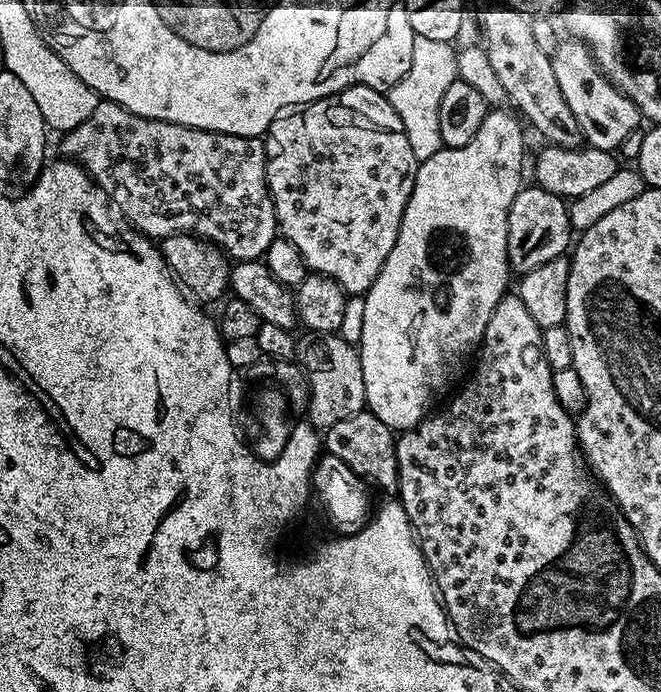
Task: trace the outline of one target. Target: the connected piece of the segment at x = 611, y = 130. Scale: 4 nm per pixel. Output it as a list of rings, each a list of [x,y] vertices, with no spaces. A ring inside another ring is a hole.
[[[561,39],[551,58],[554,78],[558,78],[558,86],[562,86],[562,98],[566,98],[566,106],[570,106],[574,118],[578,118],[585,141],[594,148],[619,149],[620,143],[641,127],[640,107],[610,83],[597,66],[588,45],[581,40]]]

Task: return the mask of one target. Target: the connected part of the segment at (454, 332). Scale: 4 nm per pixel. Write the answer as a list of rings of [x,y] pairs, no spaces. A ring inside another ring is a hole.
[[[508,110],[485,111],[484,120],[478,126],[474,138],[461,148],[441,147],[429,160],[419,161],[416,169],[416,181],[412,187],[412,197],[404,211],[404,217],[398,230],[398,238],[394,242],[394,250],[386,258],[382,270],[376,281],[368,287],[364,300],[364,317],[360,320],[360,342],[358,351],[361,360],[362,378],[365,379],[365,402],[367,411],[374,413],[393,432],[399,434],[416,428],[433,411],[431,400],[436,392],[440,392],[452,380],[452,363],[477,351],[478,345],[483,341],[486,322],[494,312],[494,306],[509,291],[508,276],[510,265],[508,263],[508,211],[519,194],[522,187],[520,175],[524,172],[524,132],[520,129],[521,121]]]

